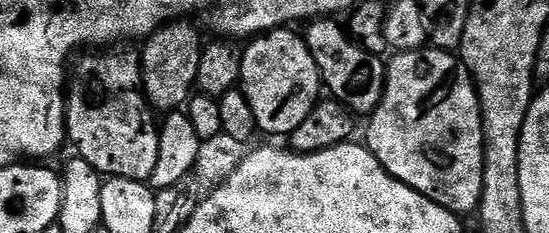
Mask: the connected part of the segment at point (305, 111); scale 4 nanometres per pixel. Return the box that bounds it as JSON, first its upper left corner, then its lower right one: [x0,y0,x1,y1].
[240,28,324,135]

